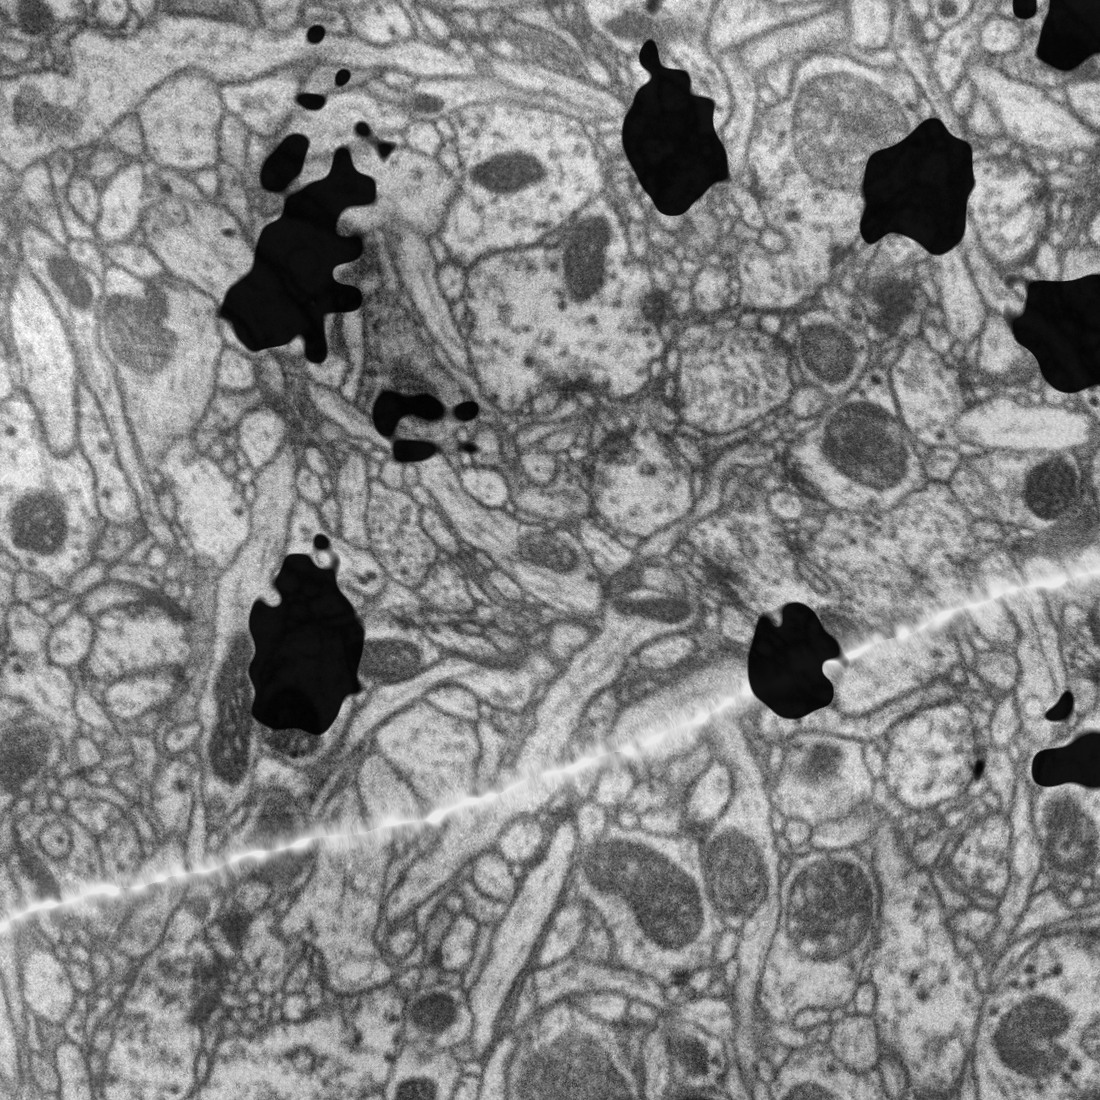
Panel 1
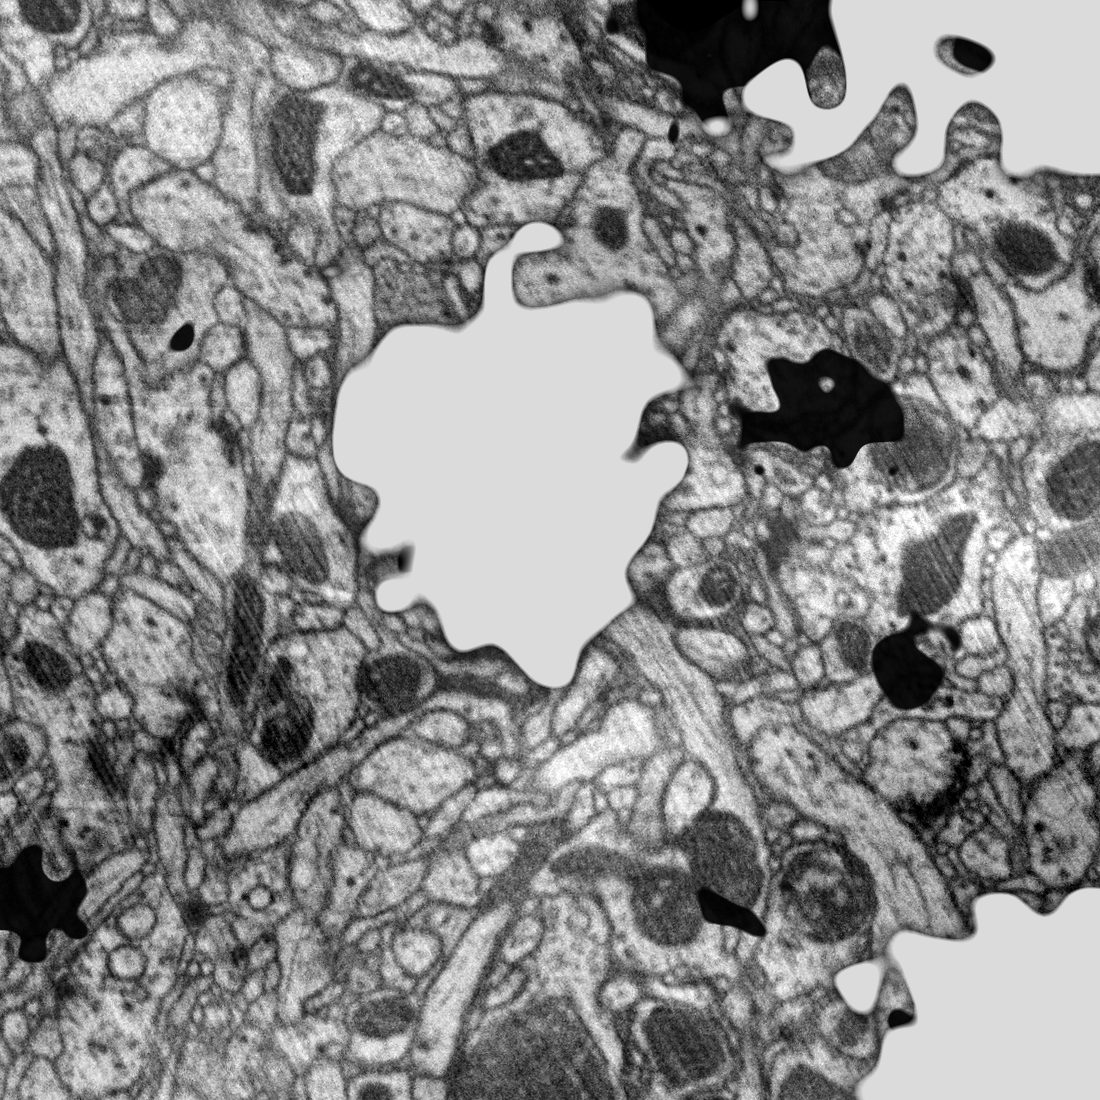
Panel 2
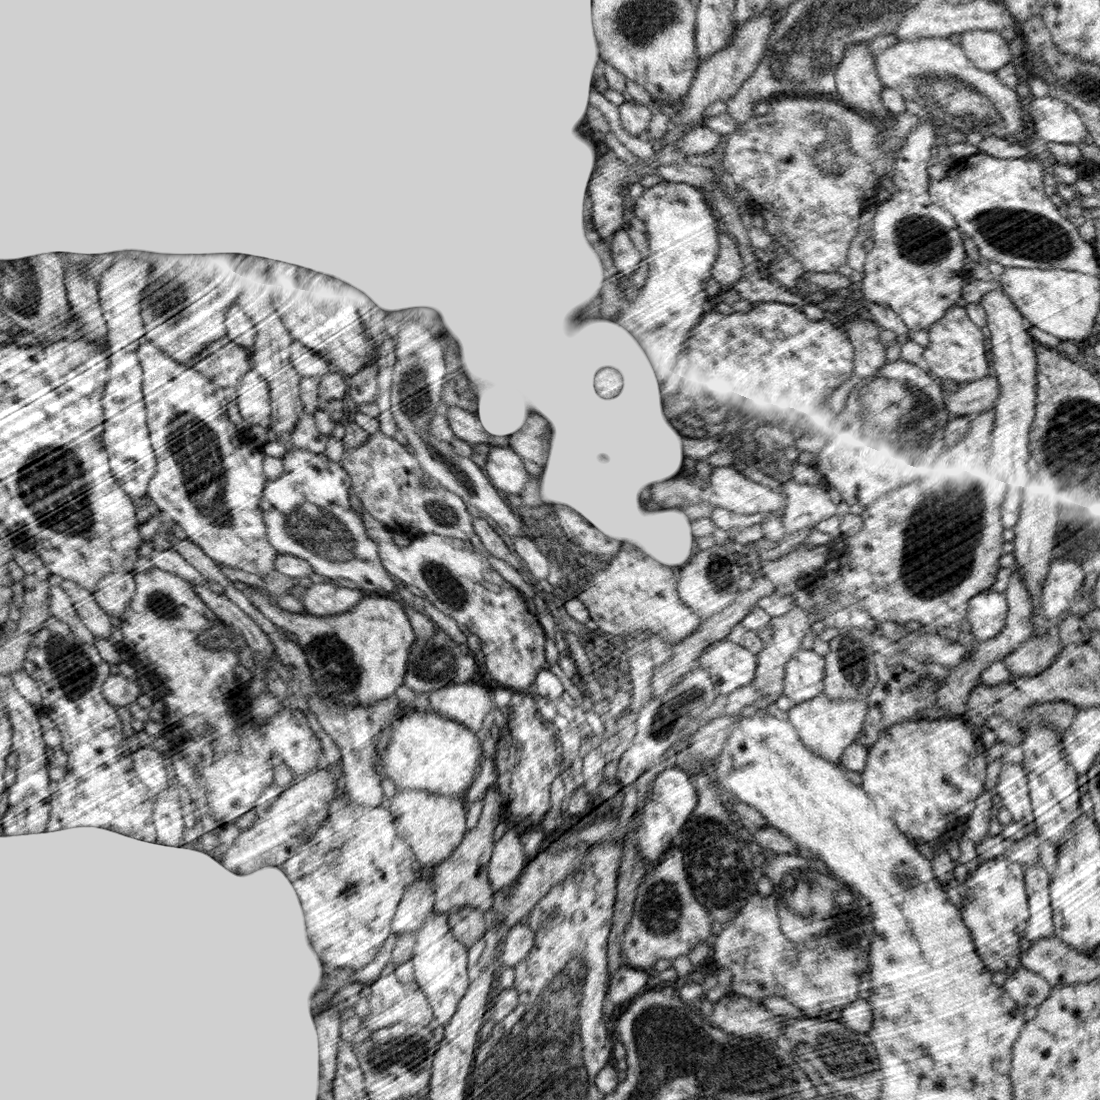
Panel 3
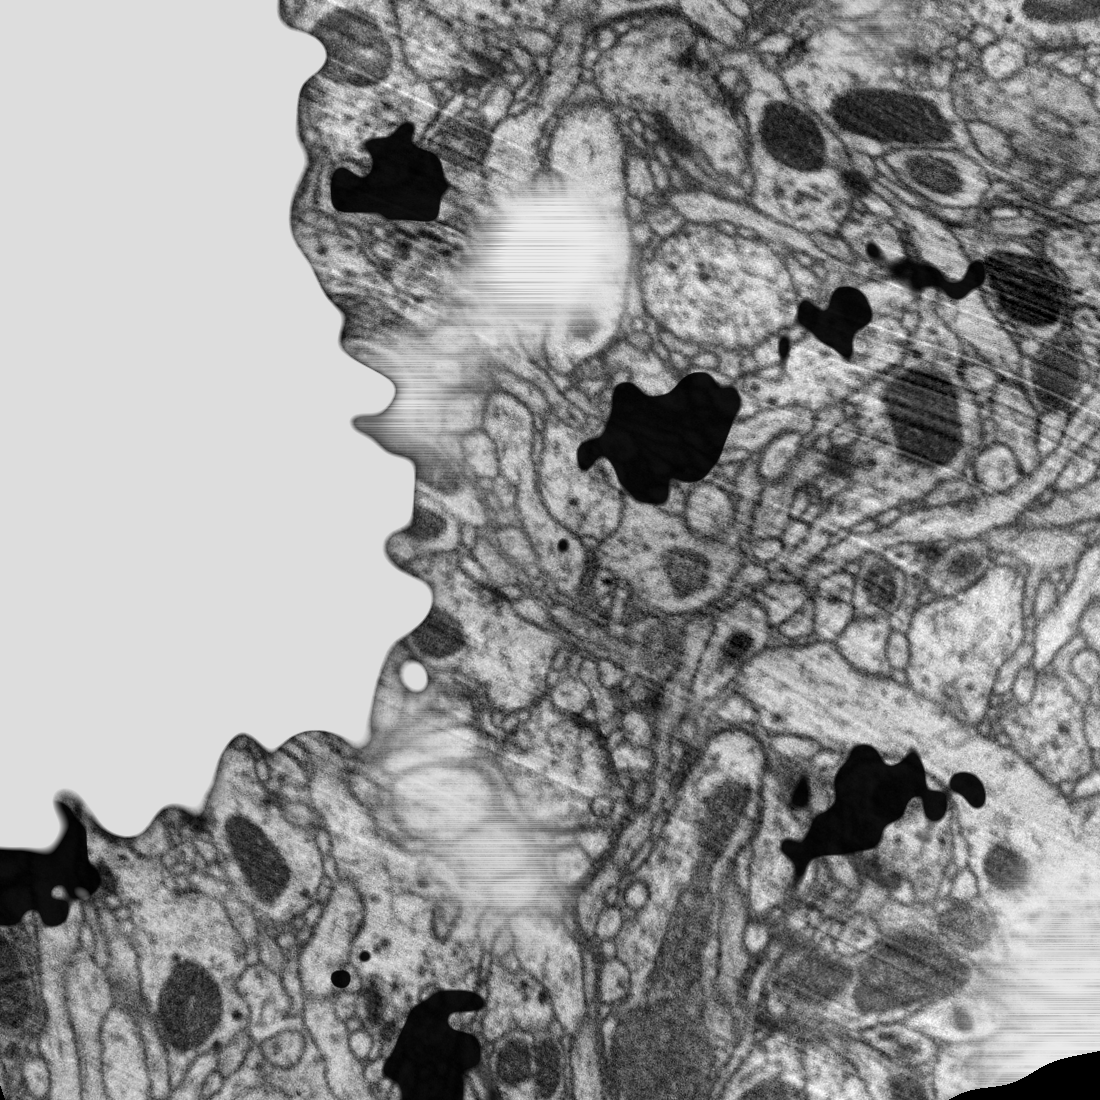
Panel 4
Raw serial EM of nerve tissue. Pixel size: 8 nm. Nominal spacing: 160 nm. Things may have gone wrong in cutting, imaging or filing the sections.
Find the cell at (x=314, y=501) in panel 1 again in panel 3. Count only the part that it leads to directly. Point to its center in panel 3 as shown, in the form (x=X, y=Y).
(x=305, y=437)

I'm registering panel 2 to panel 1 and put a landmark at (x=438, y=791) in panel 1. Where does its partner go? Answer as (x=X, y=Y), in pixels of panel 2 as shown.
(x=424, y=809)

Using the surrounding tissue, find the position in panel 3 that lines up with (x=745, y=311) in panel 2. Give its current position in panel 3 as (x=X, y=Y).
(x=710, y=313)

